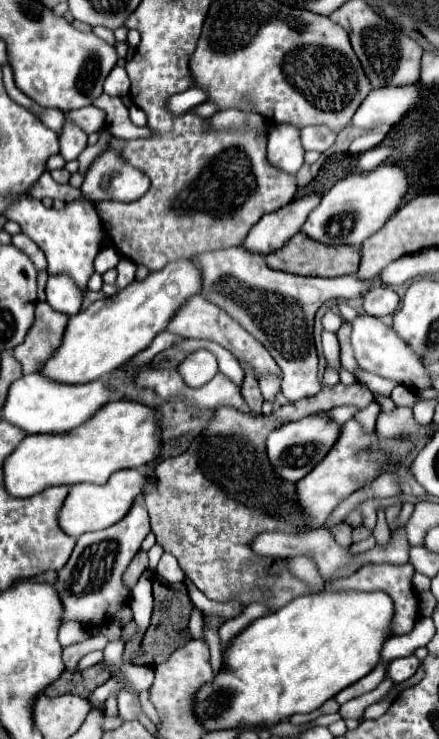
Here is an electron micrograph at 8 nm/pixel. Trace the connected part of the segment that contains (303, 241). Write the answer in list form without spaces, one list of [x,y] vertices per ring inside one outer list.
[[[297,233],[291,237],[281,249],[269,253],[265,257],[267,265],[271,269],[281,269],[293,275],[305,275],[305,277],[339,277],[339,275],[351,275],[359,267],[359,249],[353,245],[337,245],[337,247],[327,247],[323,243],[307,239],[303,233]]]

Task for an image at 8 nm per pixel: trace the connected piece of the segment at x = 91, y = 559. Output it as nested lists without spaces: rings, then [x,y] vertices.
[[[139,497],[133,503],[133,509],[117,523],[105,531],[85,533],[77,539],[77,545],[71,553],[69,563],[59,571],[59,579],[55,589],[61,595],[65,613],[63,621],[79,621],[83,625],[101,625],[113,617],[117,609],[127,603],[129,591],[121,583],[121,575],[139,551],[141,541],[149,533],[149,513],[145,509],[143,499]]]

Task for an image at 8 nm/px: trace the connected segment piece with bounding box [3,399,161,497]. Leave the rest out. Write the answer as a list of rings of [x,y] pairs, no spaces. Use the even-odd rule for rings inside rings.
[[[111,401],[85,421],[85,425],[69,433],[25,437],[3,461],[3,481],[11,497],[33,497],[53,485],[103,485],[119,469],[133,469],[153,461],[159,449],[157,411],[135,401]]]

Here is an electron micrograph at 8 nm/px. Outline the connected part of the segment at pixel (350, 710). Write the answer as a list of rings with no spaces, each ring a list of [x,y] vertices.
[[[385,677],[385,679],[383,679],[383,683],[381,683],[377,689],[373,689],[373,691],[365,693],[365,695],[361,695],[361,697],[355,697],[355,699],[351,699],[351,701],[347,701],[347,703],[343,703],[343,705],[341,705],[341,709],[339,709],[341,717],[343,717],[343,719],[347,719],[347,717],[361,719],[363,711],[365,711],[369,705],[377,703],[381,697],[385,697],[385,695],[389,693],[389,689],[391,689],[391,687],[393,687],[391,679],[389,679],[389,677]]]

